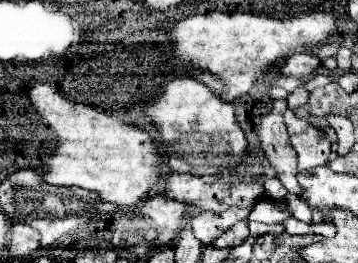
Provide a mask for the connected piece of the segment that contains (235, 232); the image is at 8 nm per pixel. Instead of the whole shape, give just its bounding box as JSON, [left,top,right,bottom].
[214,221,248,247]

